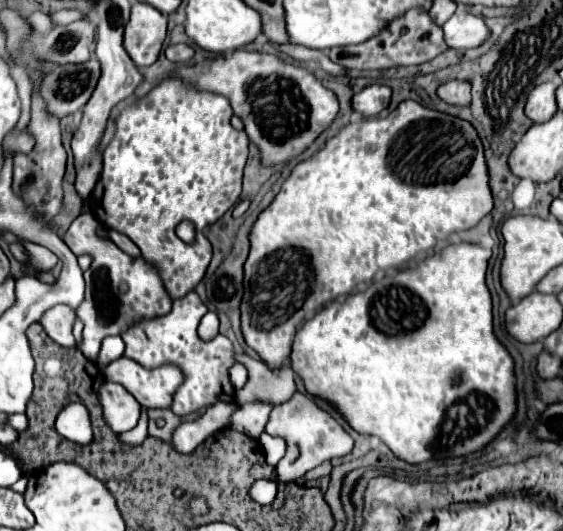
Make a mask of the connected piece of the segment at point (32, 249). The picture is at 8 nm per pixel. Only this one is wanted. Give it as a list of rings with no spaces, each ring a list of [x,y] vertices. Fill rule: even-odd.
[[[22,241],[22,245],[30,253],[30,263],[26,263],[26,275],[36,275],[38,271],[50,271],[58,263],[58,257],[50,249],[30,241]]]

